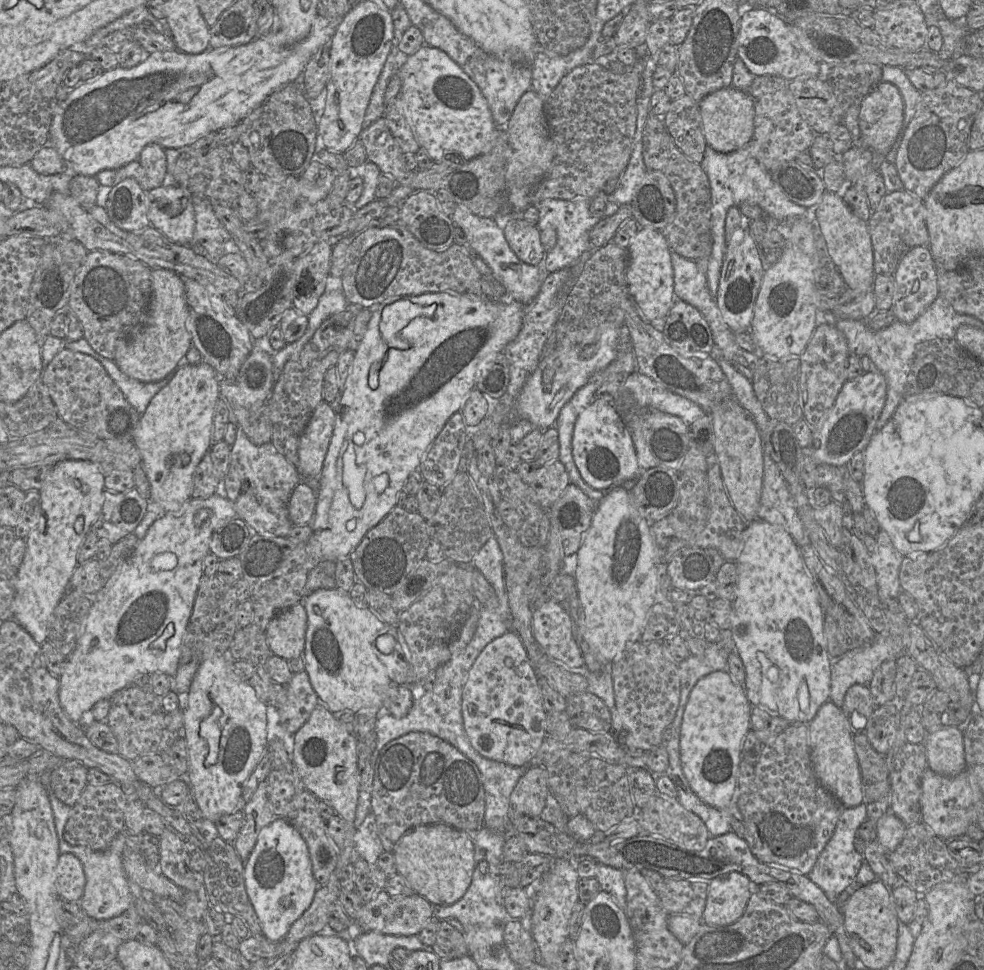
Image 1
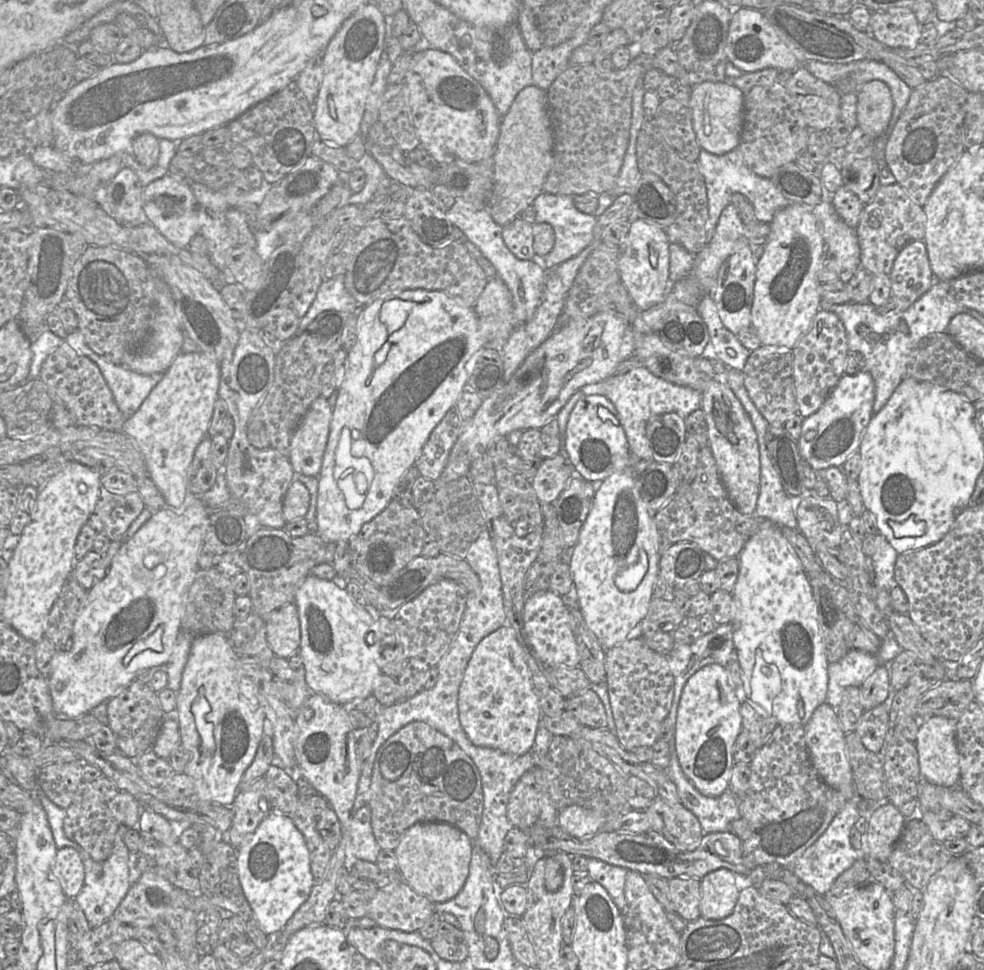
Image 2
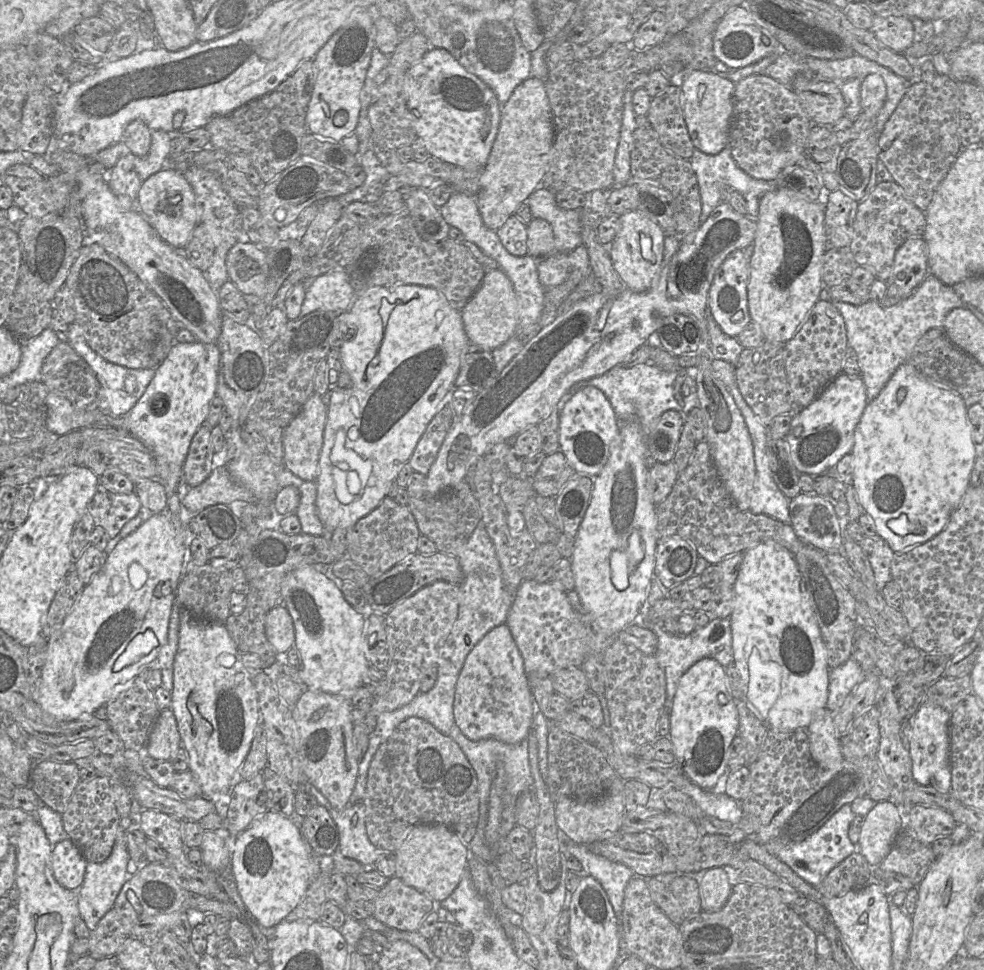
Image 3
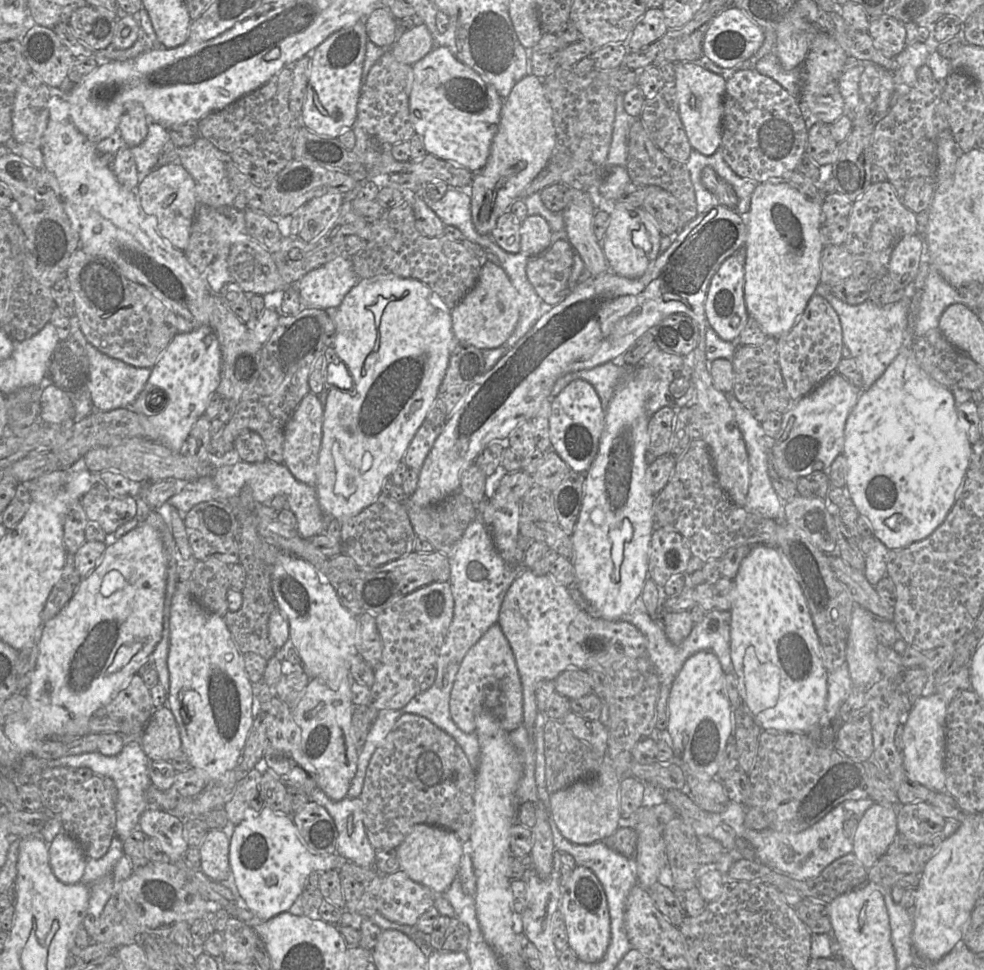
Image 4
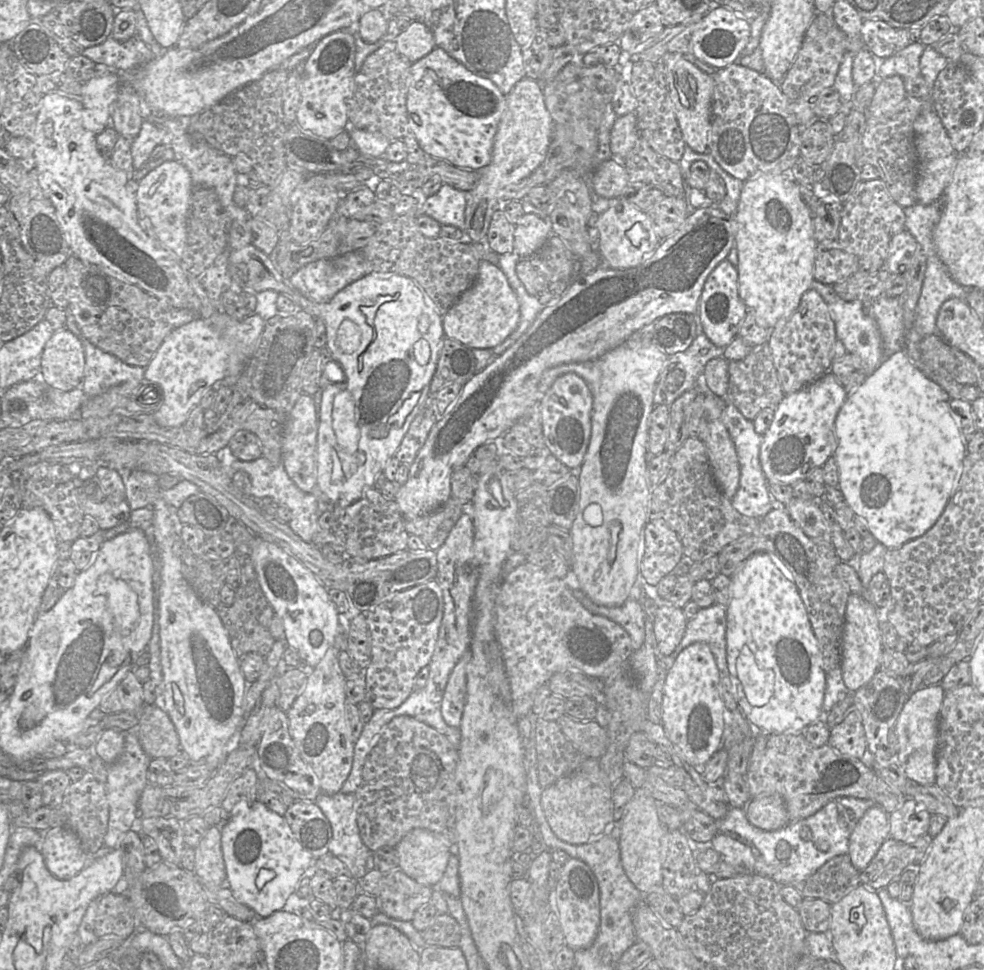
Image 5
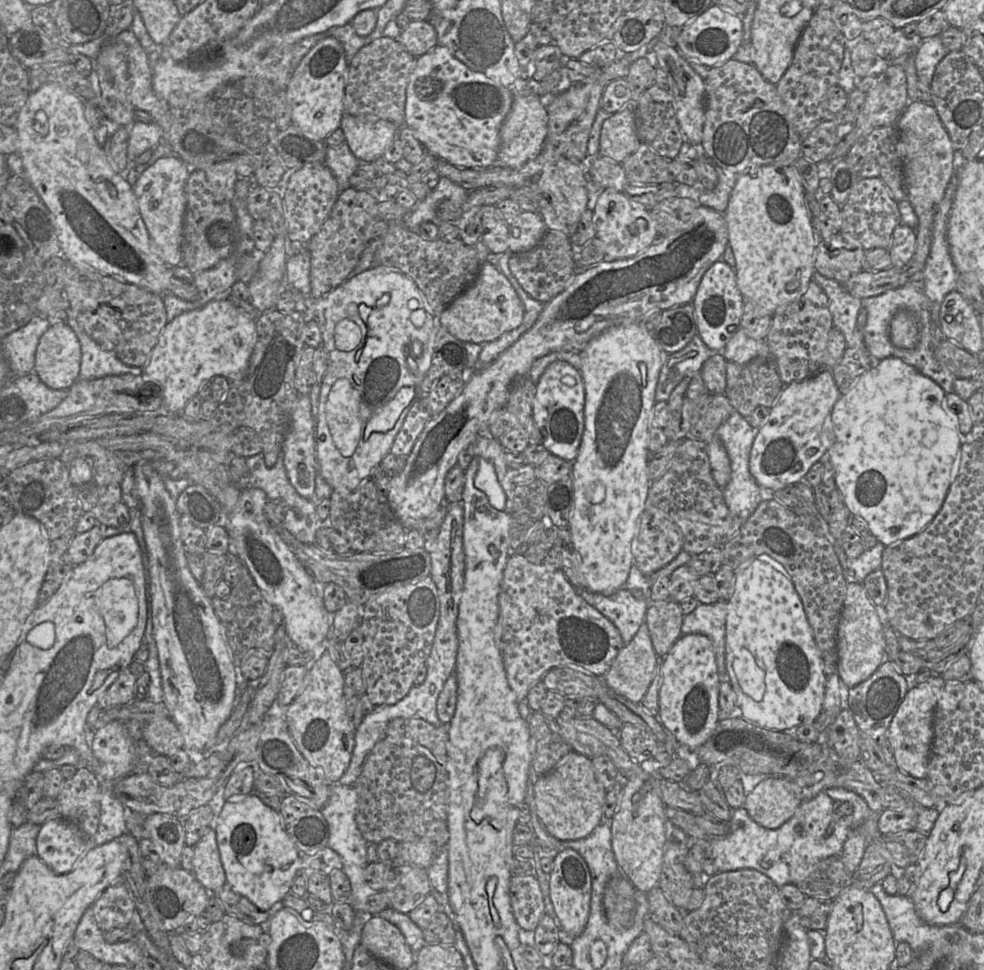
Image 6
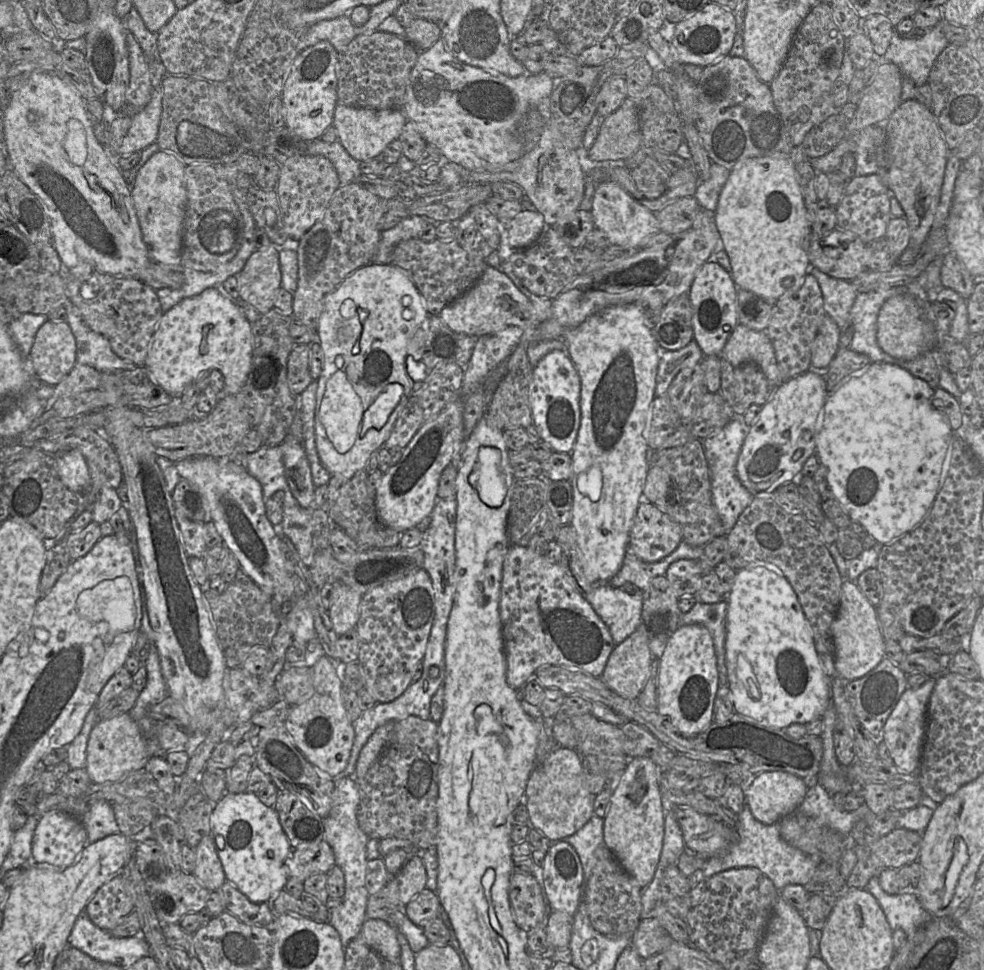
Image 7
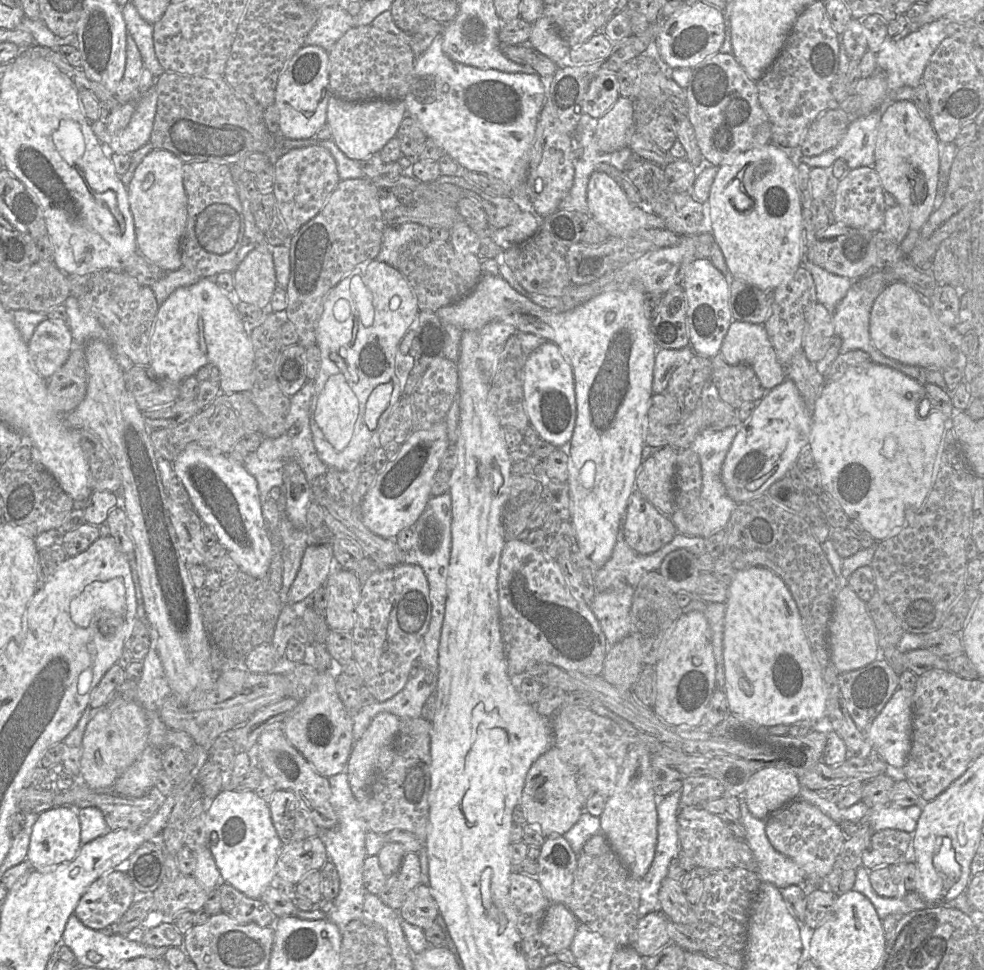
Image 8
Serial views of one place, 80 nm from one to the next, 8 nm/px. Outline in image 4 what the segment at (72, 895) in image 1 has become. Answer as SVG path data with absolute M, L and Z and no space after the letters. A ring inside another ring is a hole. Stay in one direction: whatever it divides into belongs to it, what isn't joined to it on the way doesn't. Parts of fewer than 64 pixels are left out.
M65 831L48 844L49 862L54 876L64 884L82 881L87 856L78 841Z

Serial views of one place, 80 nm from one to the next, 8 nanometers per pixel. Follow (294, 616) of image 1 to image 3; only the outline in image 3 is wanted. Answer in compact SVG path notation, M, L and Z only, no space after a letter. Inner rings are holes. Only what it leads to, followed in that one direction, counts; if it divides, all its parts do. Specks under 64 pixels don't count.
M283 604L272 608L265 619L266 637L276 653L294 647L295 628L292 617Z

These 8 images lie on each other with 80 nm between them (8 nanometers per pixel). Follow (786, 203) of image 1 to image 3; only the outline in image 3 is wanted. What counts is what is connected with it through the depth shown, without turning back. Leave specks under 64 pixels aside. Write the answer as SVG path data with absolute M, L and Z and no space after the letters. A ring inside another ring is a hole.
M726 147L721 152L716 155L705 154L695 148L691 159L689 159L691 166L696 174L702 210L701 210L701 222L704 222L711 212L722 203L722 188L723 187L732 187L736 191L742 194L746 201L748 213L746 216L751 217L754 220L757 220L759 215L759 200L760 198L769 191L774 191L778 189L776 181L765 181L758 180L746 172L744 172L733 159L730 149Z

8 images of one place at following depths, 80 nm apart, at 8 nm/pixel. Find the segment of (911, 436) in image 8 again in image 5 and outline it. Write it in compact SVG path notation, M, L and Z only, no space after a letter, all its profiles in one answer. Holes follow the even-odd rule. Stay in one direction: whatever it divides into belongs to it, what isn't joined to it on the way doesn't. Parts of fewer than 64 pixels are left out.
M901 349L894 354L885 355L879 367L865 378L854 393L848 395L837 414L835 430L838 444L833 457L836 459L839 468L839 488L855 515L866 521L871 534L888 549L899 548L910 540L925 534L941 516L955 490L961 473L962 462L967 454L967 447L958 424L951 413L949 402L949 395L938 384L925 376L911 362L905 350Z

